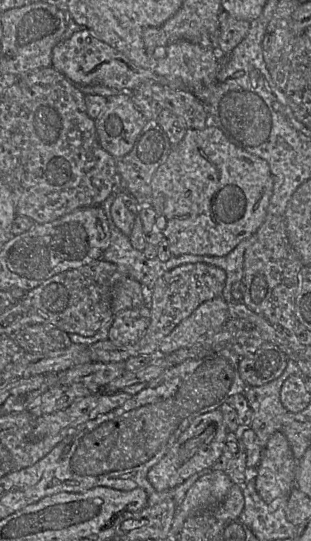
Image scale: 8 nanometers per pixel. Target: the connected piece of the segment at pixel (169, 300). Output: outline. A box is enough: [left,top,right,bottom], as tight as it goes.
[88,263,226,362]

